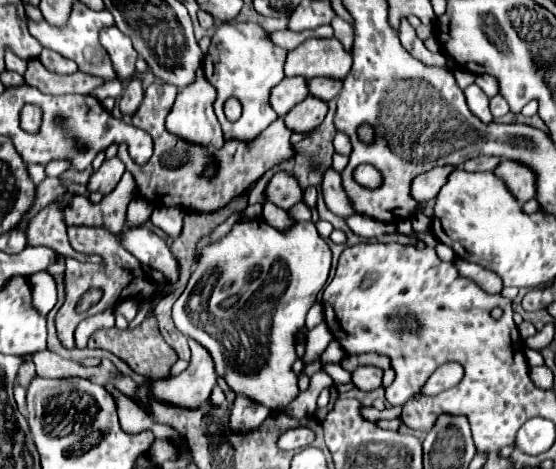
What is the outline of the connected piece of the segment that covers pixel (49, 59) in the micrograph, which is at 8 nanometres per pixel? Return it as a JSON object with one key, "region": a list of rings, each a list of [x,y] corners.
{"region":[[[42,50],[40,62],[44,64],[46,70],[50,70],[54,74],[72,74],[72,72],[78,70],[76,62],[70,62],[68,58],[62,58],[60,54],[54,54],[52,50]]]}

